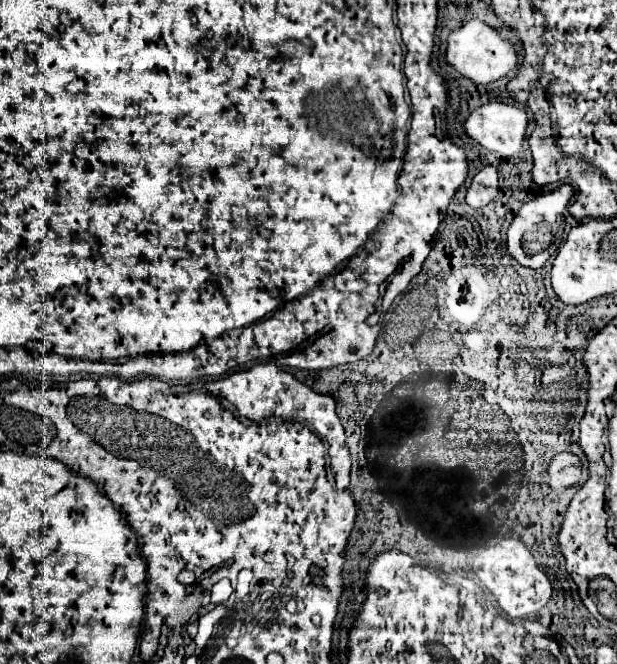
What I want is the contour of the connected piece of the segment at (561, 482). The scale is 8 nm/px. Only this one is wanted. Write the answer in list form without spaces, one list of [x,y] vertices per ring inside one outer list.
[[[558,453],[548,465],[548,487],[554,491],[568,489],[580,481],[580,459],[572,453]]]

